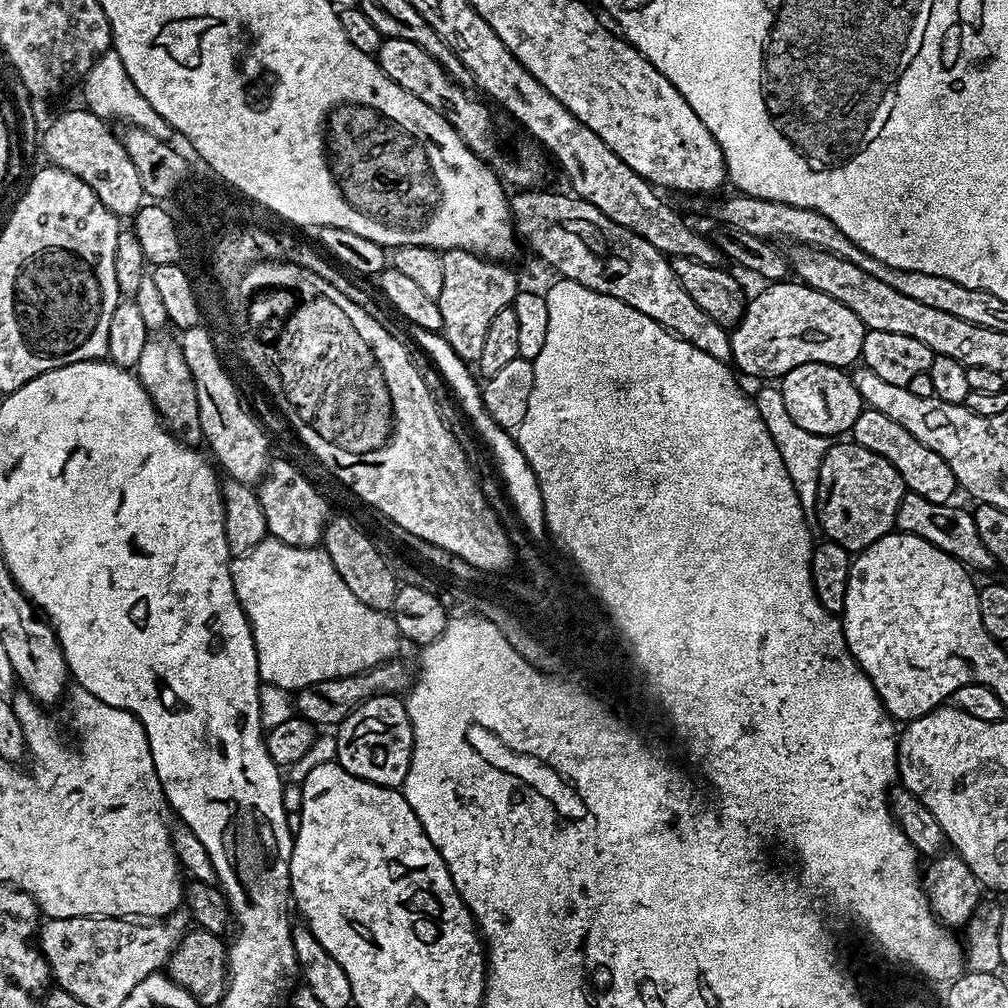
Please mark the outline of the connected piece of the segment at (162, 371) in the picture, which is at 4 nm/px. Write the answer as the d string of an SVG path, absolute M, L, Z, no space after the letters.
M163 330L149 335L142 354L139 355L134 374L142 387L148 391L148 397L154 402L165 428L185 444L196 446L201 443L202 437L194 374L190 374L190 366L186 366L186 358L182 358L179 339L175 335L167 336L167 334L168 332Z

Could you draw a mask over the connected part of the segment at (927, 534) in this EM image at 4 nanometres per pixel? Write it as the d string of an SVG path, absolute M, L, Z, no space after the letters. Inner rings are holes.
M905 491L902 502L898 506L896 515L896 528L906 534L914 534L918 538L926 538L938 550L953 556L960 564L969 569L997 567L995 558L982 546L982 538L978 538L978 530L974 527L974 518L971 511L966 507L955 508L955 503L939 504L938 502L926 502L918 494Z

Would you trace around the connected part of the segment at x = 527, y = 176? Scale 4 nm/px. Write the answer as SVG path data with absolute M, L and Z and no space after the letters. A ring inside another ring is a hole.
M390 36L380 41L380 48L375 52L374 59L380 65L380 69L386 73L402 90L410 90L426 106L434 106L454 126L454 130L470 146L488 167L495 170L497 176L505 185L516 190L536 190L541 187L544 180L544 156L541 145L531 139L523 138L513 148L508 148L504 140L500 140L500 128L496 125L496 116L487 108L489 105L483 99L475 100L463 92L461 85L448 75L446 69L431 56L422 46L410 42L406 38ZM541 152L541 153L540 153ZM544 155L544 156L543 156Z

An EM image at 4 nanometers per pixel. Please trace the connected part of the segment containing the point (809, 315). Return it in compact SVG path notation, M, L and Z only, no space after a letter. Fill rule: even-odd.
M797 280L773 281L764 288L747 301L743 318L730 334L731 361L742 374L744 372L752 376L760 374L780 378L800 365L826 364L847 369L851 367L850 364L855 365L861 359L865 326L852 310L847 309L837 299Z

